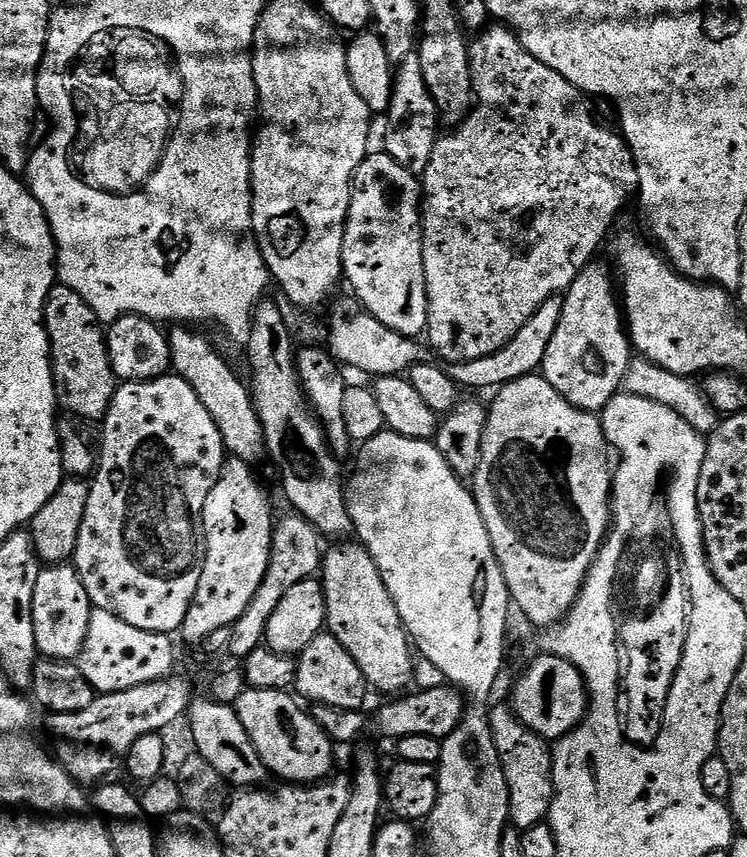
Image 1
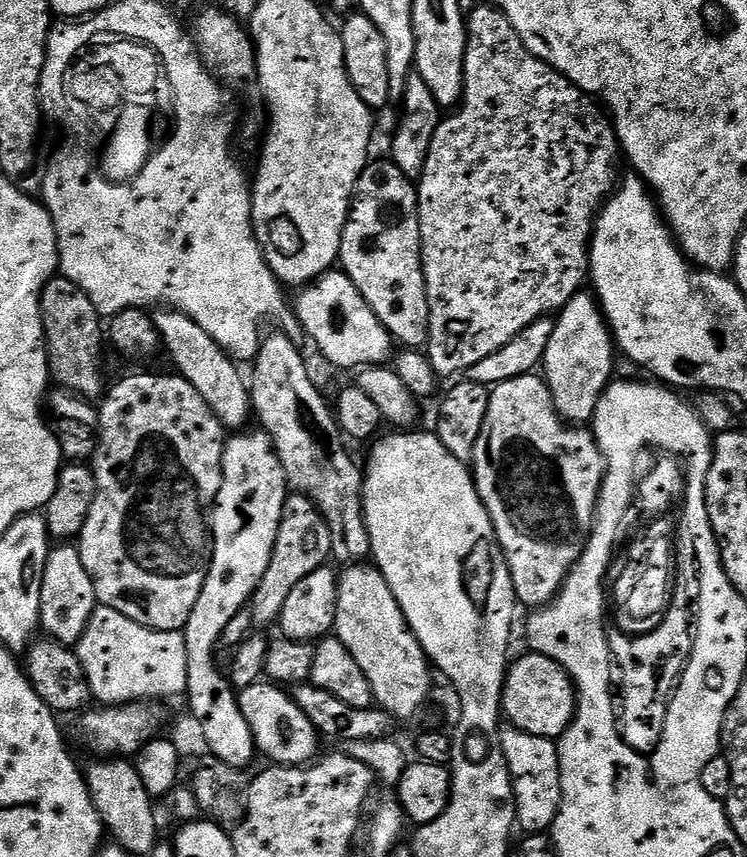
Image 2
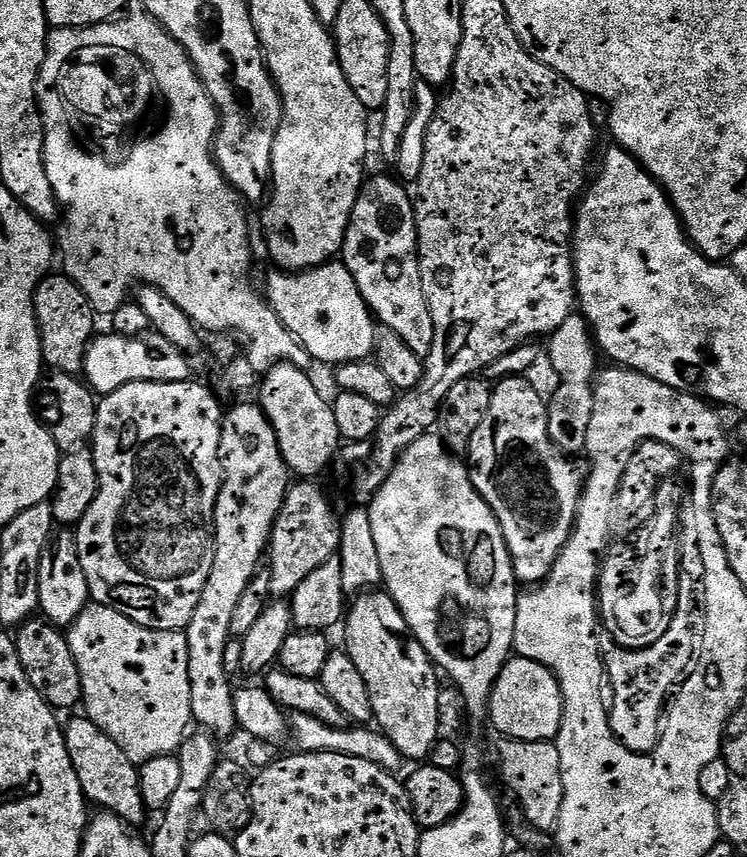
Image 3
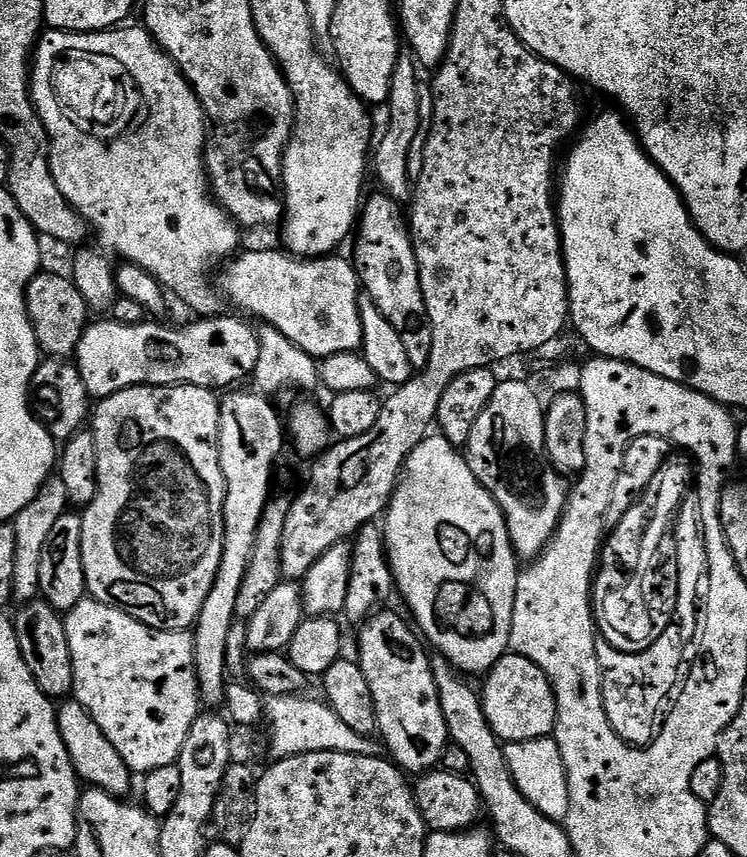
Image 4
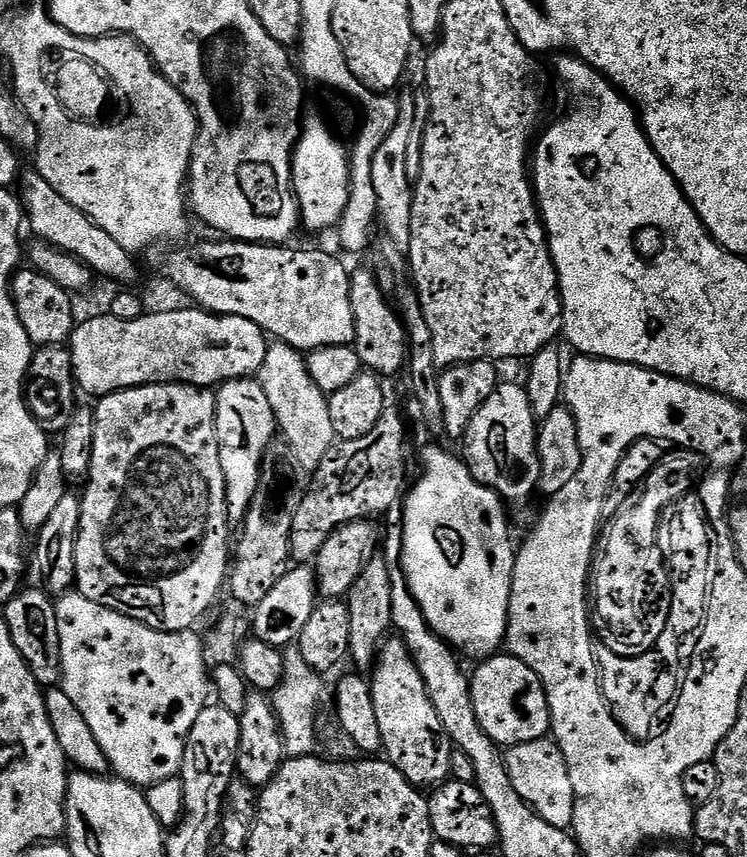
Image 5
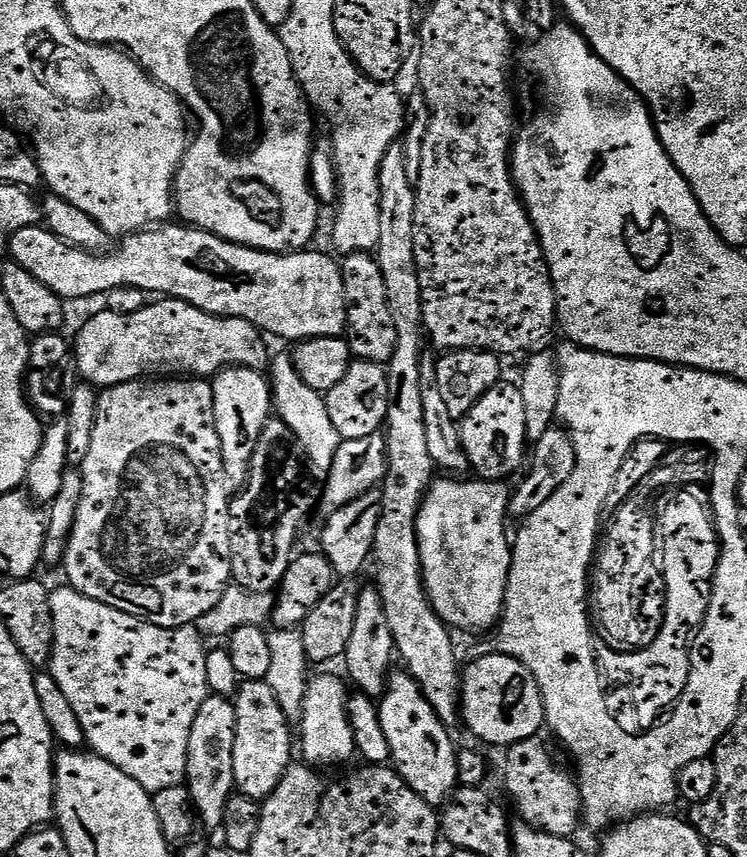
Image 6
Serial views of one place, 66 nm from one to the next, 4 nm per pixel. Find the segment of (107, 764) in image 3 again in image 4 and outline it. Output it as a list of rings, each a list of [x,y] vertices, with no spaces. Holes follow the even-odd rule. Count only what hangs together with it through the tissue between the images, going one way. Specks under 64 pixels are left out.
[[[68,698],[56,709],[56,725],[62,734],[62,742],[70,754],[70,762],[74,766],[77,777],[85,785],[101,788],[106,794],[127,797],[127,792],[132,788],[134,773],[122,762],[122,756],[110,743],[110,738],[102,734],[98,722],[90,718],[88,711],[78,703],[75,698]]]

